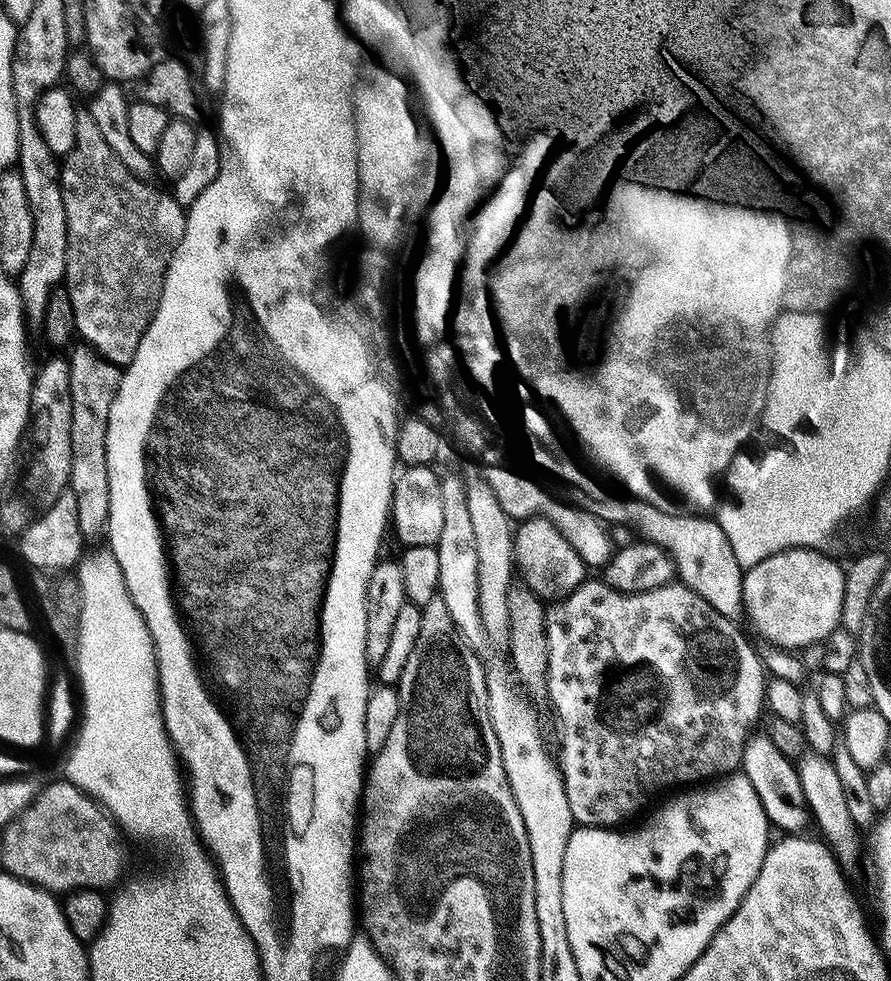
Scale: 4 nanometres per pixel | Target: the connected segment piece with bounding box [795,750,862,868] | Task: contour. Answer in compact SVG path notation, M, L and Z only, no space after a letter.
M806 750L803 755L797 757L796 772L799 774L800 792L804 796L805 807L808 808L814 824L820 828L821 837L835 854L841 867L848 868L854 865L860 858L862 846L860 844L859 827L850 815L846 797L842 791L842 783L829 757Z

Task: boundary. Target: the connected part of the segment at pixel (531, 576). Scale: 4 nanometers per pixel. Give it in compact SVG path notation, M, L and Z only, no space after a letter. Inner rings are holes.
M533 516L532 519L523 521L515 529L512 554L515 571L524 587L536 593L540 598L568 596L586 579L586 566L582 558L574 554L574 546L570 546L570 542L562 538L560 531L542 516Z

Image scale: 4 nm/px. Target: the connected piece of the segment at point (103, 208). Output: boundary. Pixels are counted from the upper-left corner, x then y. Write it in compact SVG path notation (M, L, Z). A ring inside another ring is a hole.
M77 111L74 146L61 164L64 165L58 171L58 179L66 212L64 284L74 310L75 335L81 336L85 340L81 341L95 355L97 352L101 361L112 366L126 366L134 358L138 342L156 313L172 255L184 233L186 208L176 203L175 195L156 193L122 166L114 150L106 146L106 138L102 138L102 130L98 130L91 111Z

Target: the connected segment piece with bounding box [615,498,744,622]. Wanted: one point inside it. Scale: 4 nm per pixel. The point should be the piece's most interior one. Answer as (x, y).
(704, 562)

